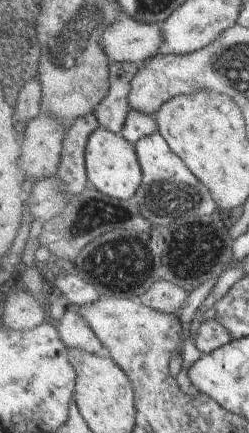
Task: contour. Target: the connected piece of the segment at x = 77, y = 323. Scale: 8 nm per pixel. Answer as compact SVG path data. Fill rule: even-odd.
M70 306L58 323L59 335L68 349L81 350L88 355L97 355L103 344L83 319L79 307Z

